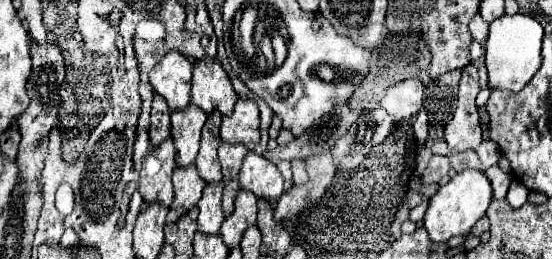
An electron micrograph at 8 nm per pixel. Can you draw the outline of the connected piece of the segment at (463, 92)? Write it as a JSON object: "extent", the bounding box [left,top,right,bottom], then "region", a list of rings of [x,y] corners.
{"extent":[444,64,482,150],"region":[[[468,64],[462,70],[460,90],[458,90],[458,108],[454,112],[454,118],[444,128],[444,140],[452,150],[468,150],[478,148],[482,142],[482,130],[478,122],[478,106],[476,96],[480,92],[478,86],[478,68],[474,64]]]}

